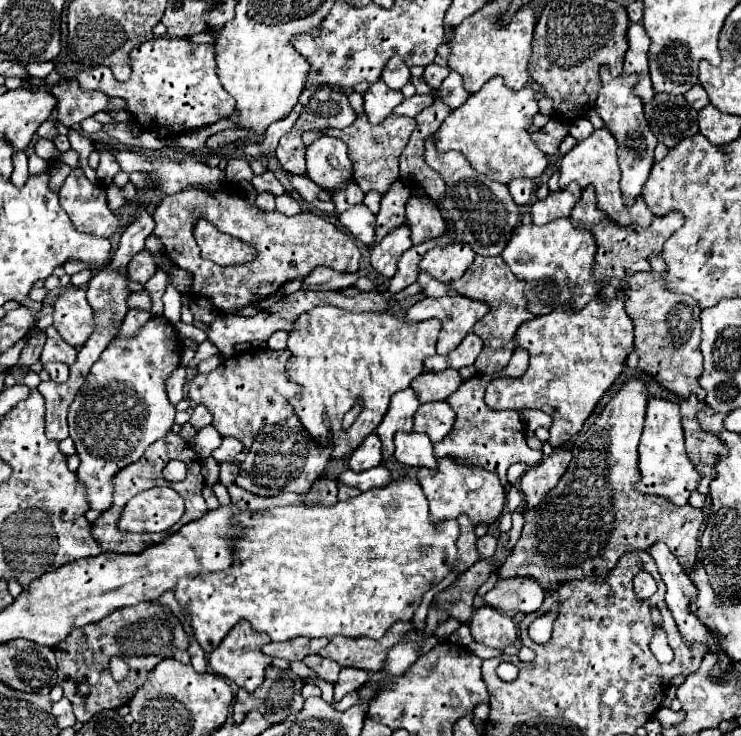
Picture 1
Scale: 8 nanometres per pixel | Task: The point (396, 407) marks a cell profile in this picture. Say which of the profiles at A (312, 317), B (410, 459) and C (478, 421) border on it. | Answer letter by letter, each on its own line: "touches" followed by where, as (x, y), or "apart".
A: touches (389, 405)
B: touches (393, 439)
C: apart

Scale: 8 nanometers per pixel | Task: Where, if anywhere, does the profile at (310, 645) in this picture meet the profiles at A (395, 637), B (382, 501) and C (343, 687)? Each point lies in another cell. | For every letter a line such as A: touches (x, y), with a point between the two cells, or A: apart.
A: touches (324, 646)
B: touches (300, 637)
C: apart

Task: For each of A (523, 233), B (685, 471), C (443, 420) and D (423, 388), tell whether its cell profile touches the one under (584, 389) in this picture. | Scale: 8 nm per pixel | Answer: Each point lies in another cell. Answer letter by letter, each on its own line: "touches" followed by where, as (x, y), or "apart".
A: touches (566, 306)
B: apart
C: apart
D: apart

